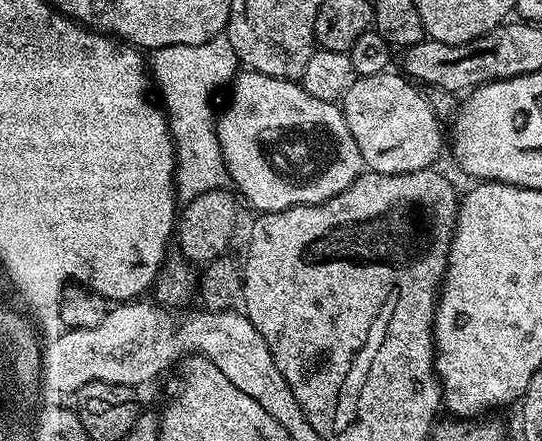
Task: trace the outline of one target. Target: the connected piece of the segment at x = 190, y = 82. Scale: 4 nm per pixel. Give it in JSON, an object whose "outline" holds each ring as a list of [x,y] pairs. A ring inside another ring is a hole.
{"outline":[[[227,33],[206,40],[206,44],[174,44],[151,51],[150,78],[155,85],[156,82],[160,85],[160,94],[164,97],[162,109],[168,115],[172,142],[176,146],[176,196],[181,203],[187,204],[190,200],[202,196],[202,192],[219,190],[229,181],[228,169],[224,166],[224,157],[216,135],[218,114],[215,109],[212,111],[212,93],[219,86],[227,87],[237,73],[238,59],[234,44],[230,44]]]}

